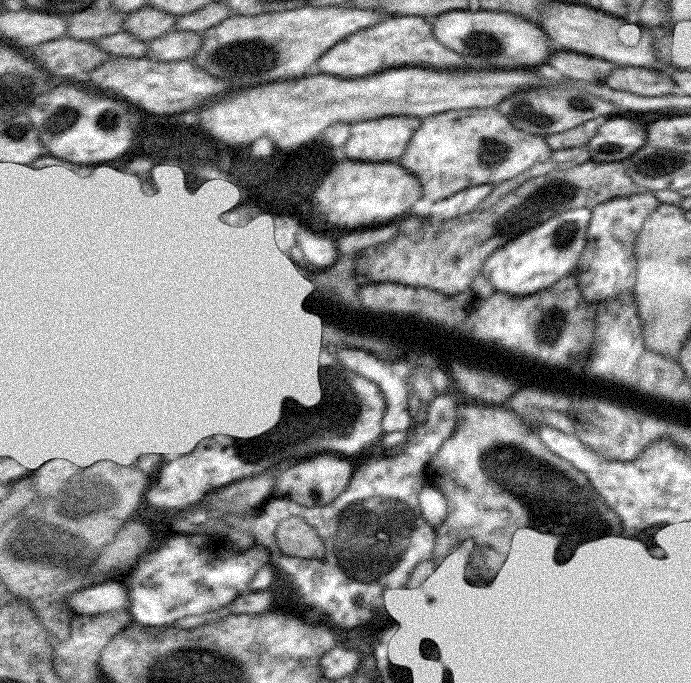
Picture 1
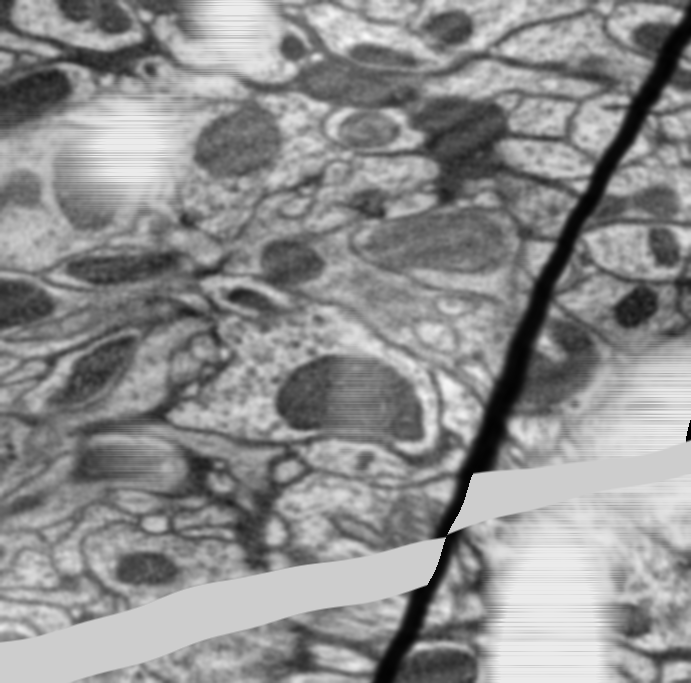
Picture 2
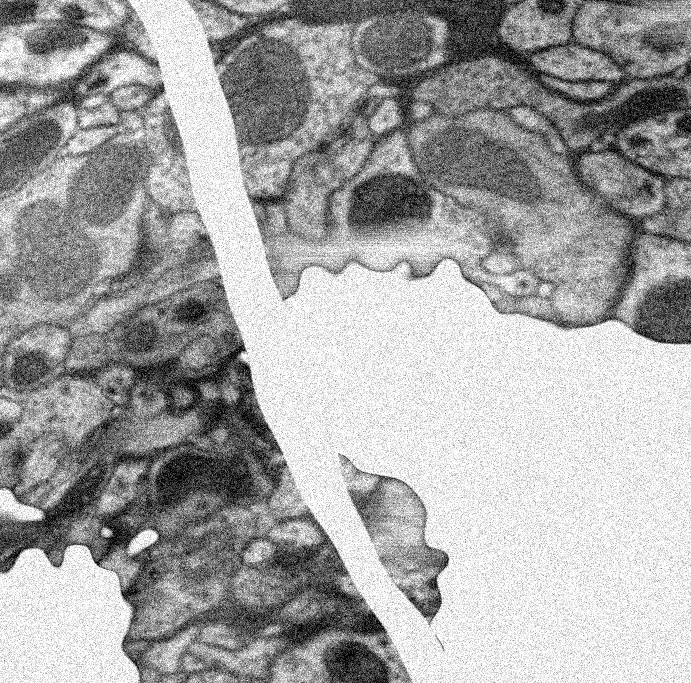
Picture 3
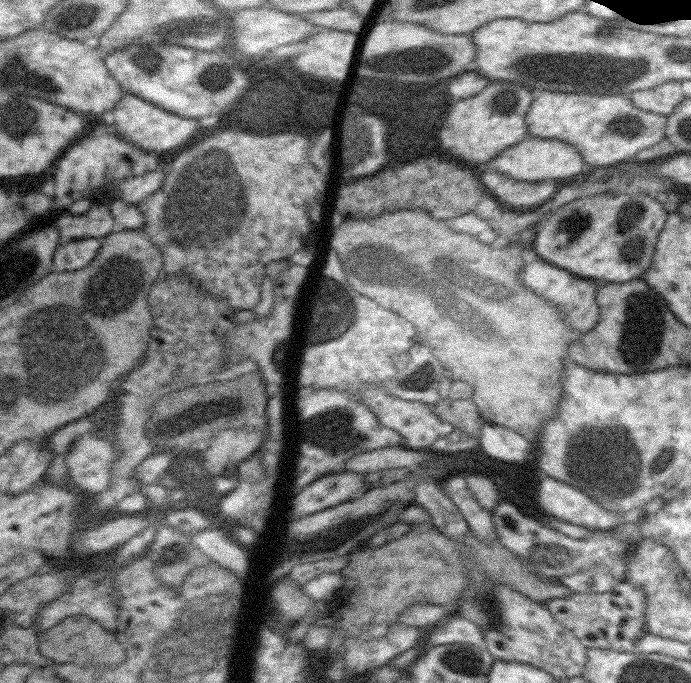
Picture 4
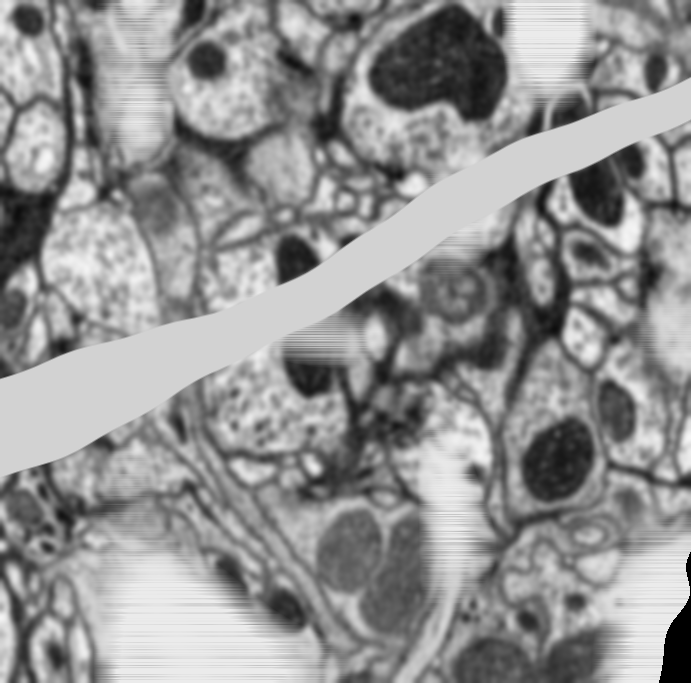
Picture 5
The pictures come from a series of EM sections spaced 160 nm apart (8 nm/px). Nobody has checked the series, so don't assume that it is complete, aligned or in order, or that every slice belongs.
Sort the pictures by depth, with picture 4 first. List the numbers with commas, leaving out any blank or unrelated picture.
4, 3, 2, 1, 5

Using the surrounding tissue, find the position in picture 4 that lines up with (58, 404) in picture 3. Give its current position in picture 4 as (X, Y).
(46, 495)

